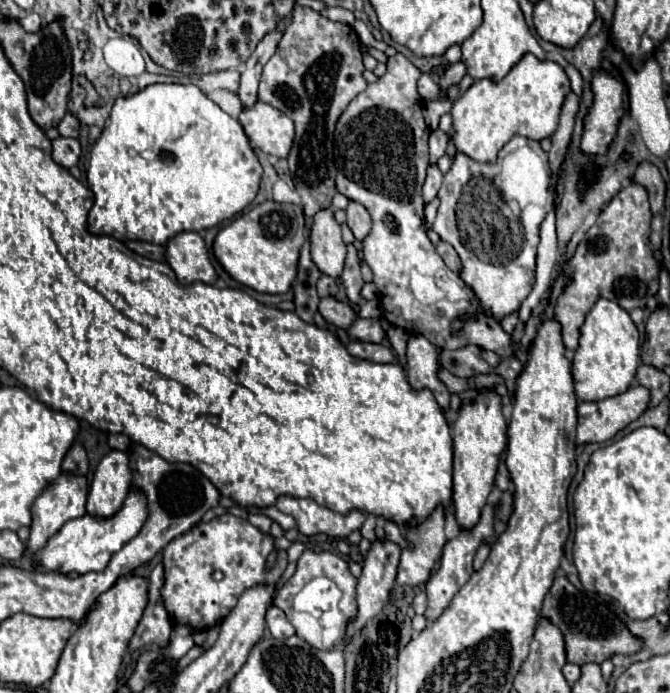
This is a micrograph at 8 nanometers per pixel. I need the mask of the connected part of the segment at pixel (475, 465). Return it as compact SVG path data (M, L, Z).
M484 392L474 402L460 408L458 420L452 424L454 438L454 508L456 522L462 530L470 530L478 524L478 518L488 504L488 494L494 486L494 476L498 470L500 454L506 448L506 420L502 416L500 396L494 392Z

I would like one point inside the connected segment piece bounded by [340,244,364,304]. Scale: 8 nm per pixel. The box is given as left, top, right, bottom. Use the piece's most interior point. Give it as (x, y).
(351, 278)

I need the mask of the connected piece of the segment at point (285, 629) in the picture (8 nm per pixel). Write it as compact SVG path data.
M272 606L270 610L268 610L268 614L266 614L266 624L268 624L268 630L270 630L270 634L274 636L274 638L288 638L288 636L292 636L292 634L296 634L296 630L294 630L294 626L288 622L288 618L286 618L286 614L280 610L280 608L276 608L276 606Z

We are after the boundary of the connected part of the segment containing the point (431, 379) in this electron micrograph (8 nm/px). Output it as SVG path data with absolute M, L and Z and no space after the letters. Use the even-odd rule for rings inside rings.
M412 336L408 340L408 382L412 390L430 390L442 412L450 408L450 392L436 378L438 352L424 336Z

